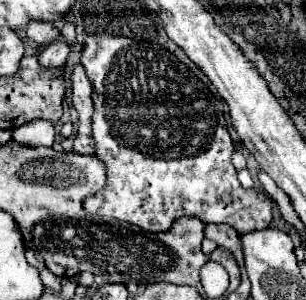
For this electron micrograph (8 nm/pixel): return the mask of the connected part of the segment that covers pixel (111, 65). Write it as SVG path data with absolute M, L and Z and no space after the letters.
M87 36L85 46L83 46L83 54L81 54L81 64L93 84L93 102L95 102L95 112L93 112L93 138L95 138L95 146L97 146L97 156L99 160L107 166L107 186L99 192L93 194L85 200L85 208L89 214L93 216L109 216L109 218L117 218L121 222L127 224L135 224L147 232L165 232L167 228L171 228L171 222L175 218L181 216L195 216L201 222L209 224L229 224L231 228L235 228L239 234L247 234L253 230L263 230L271 224L271 208L273 202L267 198L267 194L249 188L245 190L239 180L237 180L237 170L231 164L231 156L235 152L235 144L229 136L227 130L227 122L225 122L225 114L223 114L223 102L213 96L209 92L209 88L183 64L179 62L175 56L169 54L169 50L149 44L149 42L135 42L131 38L117 38L117 36Z

